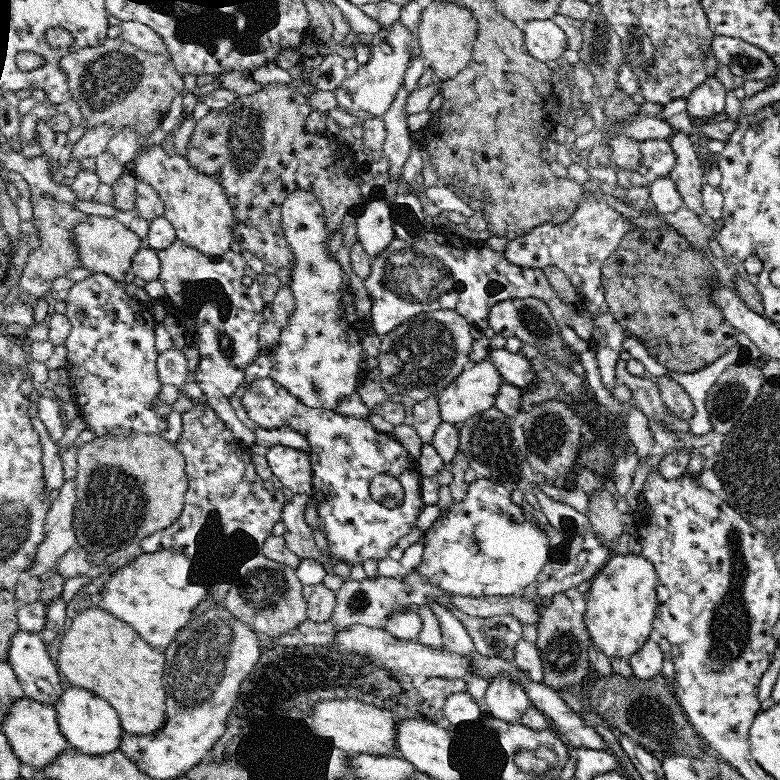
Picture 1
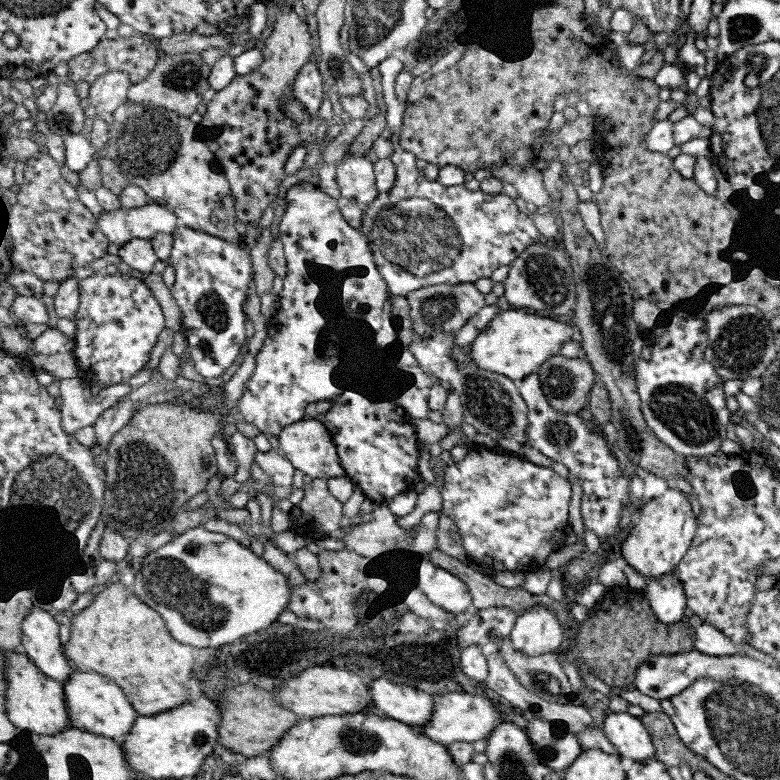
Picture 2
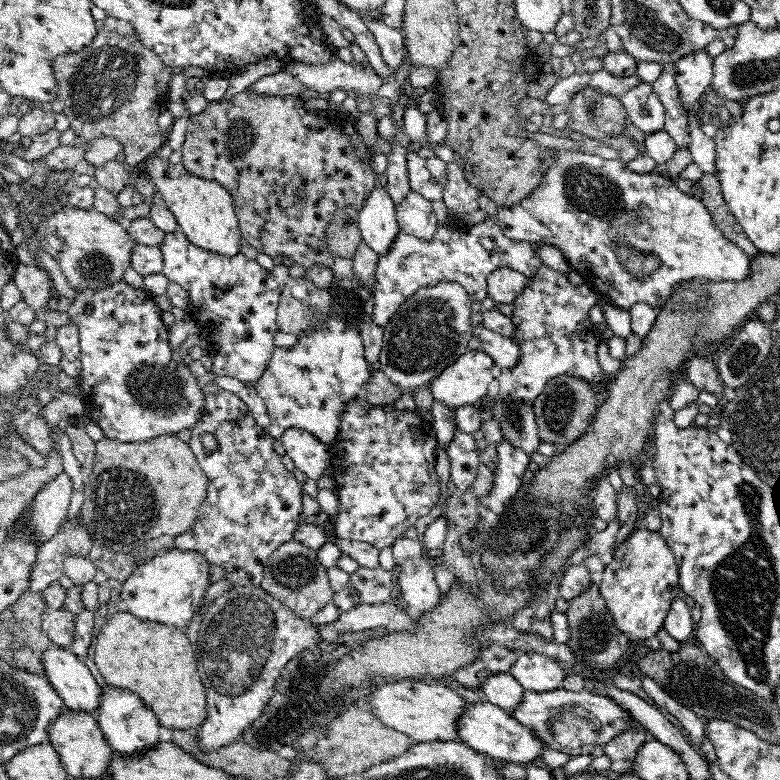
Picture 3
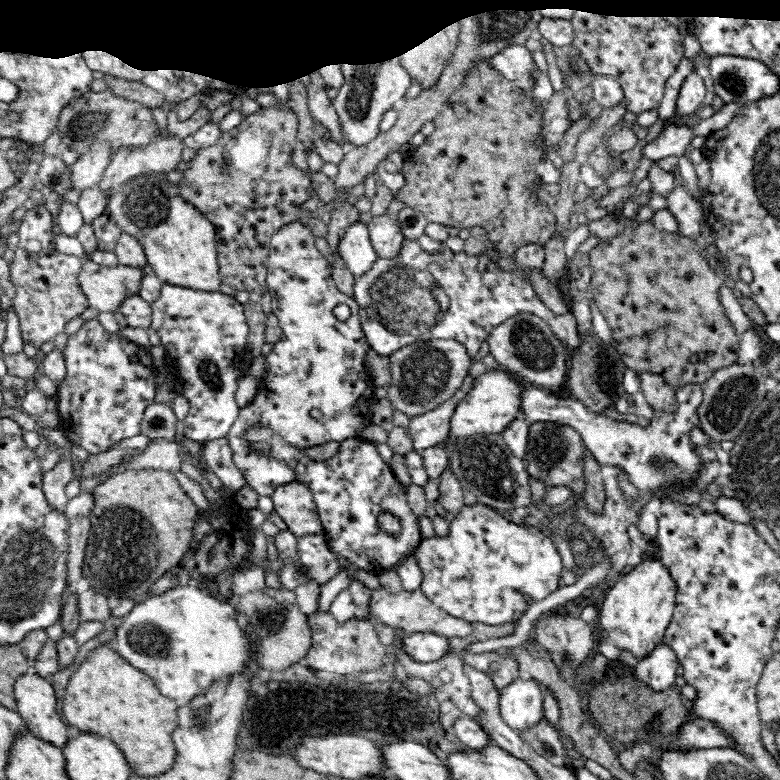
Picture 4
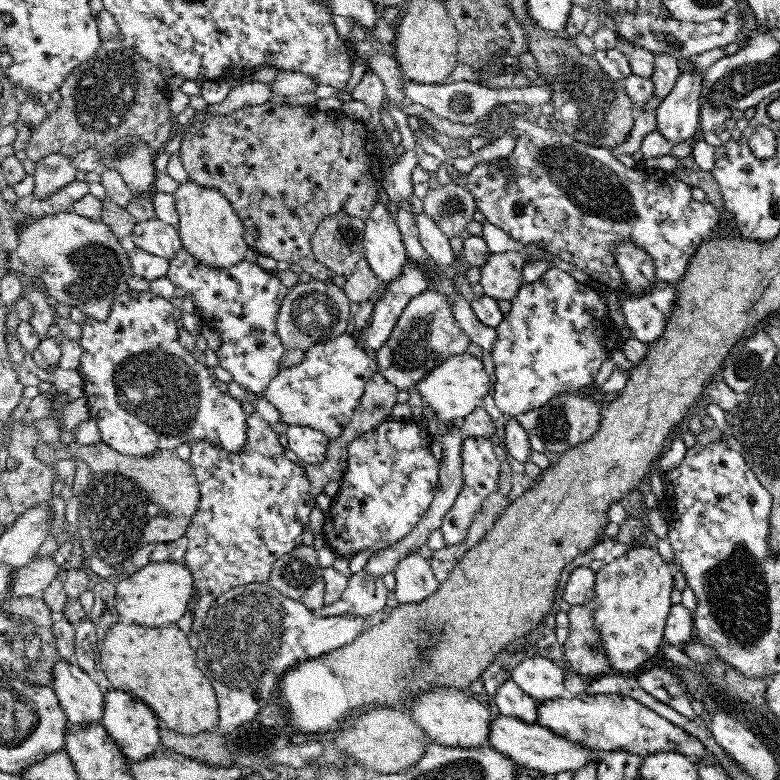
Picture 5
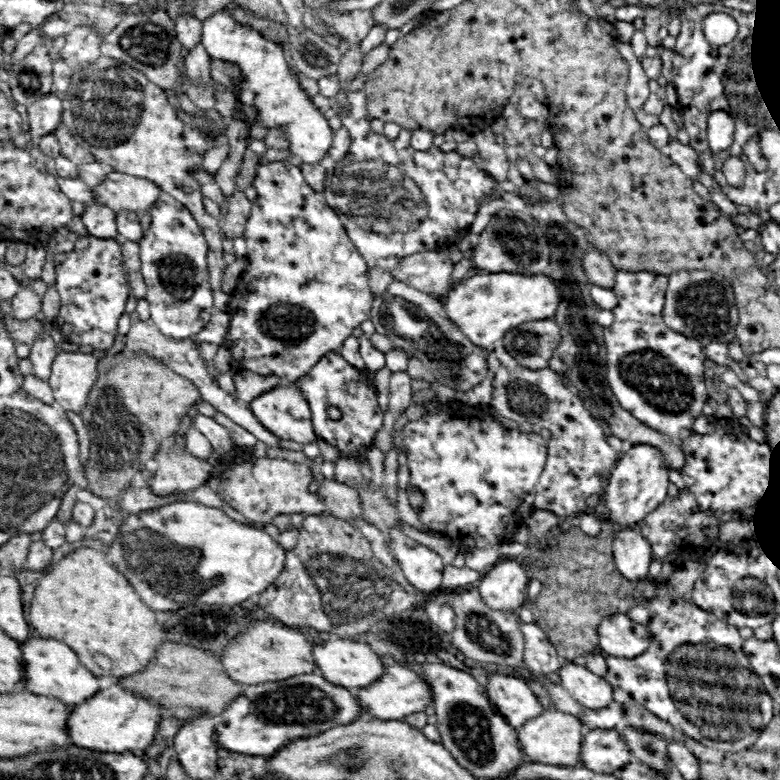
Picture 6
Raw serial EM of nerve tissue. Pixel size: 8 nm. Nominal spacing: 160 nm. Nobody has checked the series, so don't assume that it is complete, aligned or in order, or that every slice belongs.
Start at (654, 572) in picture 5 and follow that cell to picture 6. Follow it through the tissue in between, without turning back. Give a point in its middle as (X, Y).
(637, 486)

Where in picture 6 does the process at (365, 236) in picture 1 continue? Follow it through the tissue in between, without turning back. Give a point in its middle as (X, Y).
(269, 87)

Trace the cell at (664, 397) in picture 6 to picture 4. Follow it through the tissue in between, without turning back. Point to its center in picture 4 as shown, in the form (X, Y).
(661, 459)

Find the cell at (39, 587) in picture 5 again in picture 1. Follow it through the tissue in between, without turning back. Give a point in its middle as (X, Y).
(61, 538)

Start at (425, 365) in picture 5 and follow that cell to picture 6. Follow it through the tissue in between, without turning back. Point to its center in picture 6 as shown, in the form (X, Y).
(430, 272)

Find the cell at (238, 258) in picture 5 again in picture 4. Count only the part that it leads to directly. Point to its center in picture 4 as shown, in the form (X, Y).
(181, 244)

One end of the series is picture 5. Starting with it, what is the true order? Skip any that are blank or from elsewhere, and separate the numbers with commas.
5, 3, 1, 4, 2, 6

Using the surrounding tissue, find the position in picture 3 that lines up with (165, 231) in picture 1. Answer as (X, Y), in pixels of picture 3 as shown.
(164, 223)

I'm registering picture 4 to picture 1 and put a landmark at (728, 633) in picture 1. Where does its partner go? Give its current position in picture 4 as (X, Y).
(741, 645)

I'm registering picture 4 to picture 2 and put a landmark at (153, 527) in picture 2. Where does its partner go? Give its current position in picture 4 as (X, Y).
(140, 581)

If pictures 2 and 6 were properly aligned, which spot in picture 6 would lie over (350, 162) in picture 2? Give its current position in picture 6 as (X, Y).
(316, 131)

